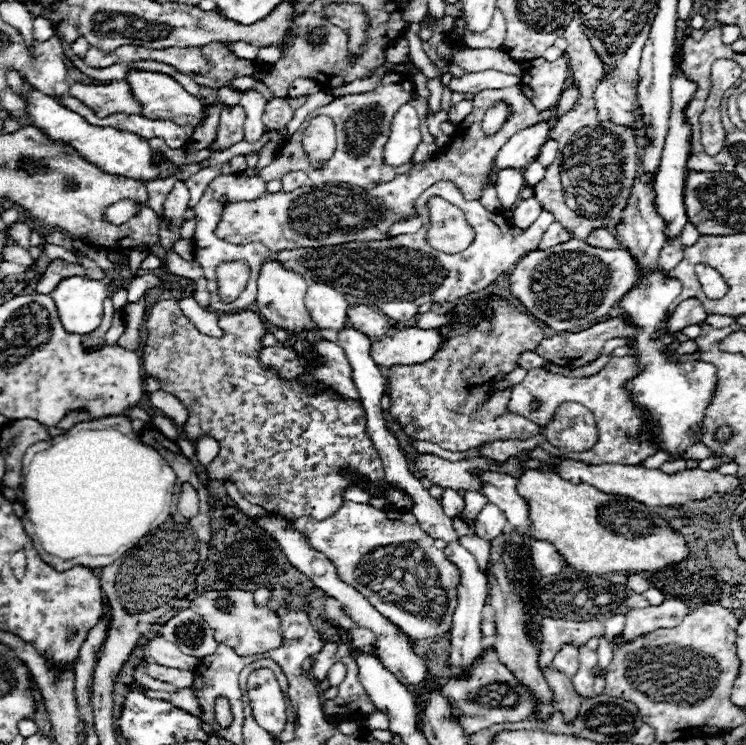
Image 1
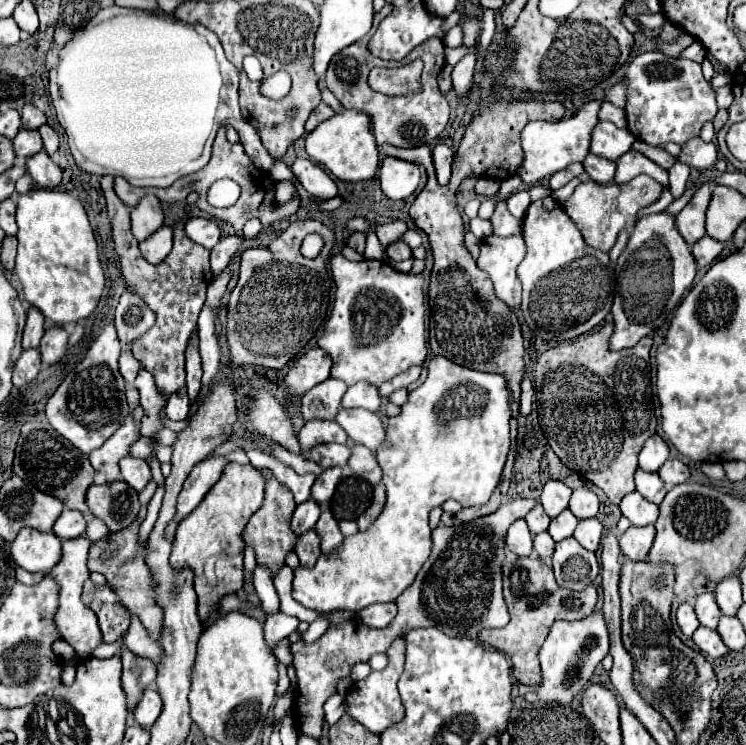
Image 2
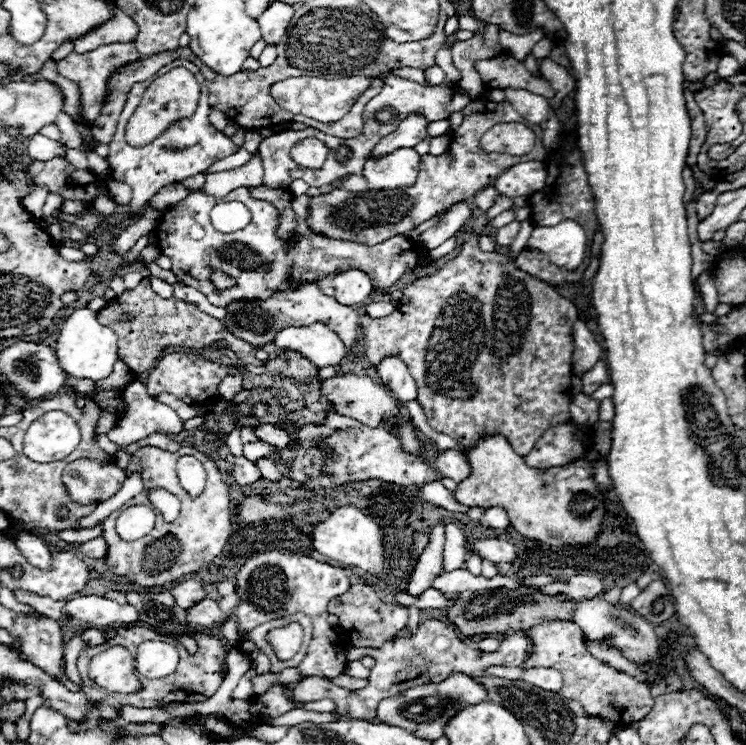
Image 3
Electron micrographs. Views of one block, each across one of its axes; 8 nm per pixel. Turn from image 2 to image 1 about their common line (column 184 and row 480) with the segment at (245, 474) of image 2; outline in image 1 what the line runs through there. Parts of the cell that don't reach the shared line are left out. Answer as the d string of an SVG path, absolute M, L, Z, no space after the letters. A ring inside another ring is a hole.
M526 470L518 478L516 486L518 494L530 506L530 528L526 530L528 536L536 540L544 540L554 544L554 548L564 556L566 564L580 572L590 574L612 574L612 572L654 572L662 570L672 562L682 562L688 556L688 548L684 540L668 528L668 522L656 516L648 506L616 494L600 492L590 484L572 484L562 480L556 472L542 472L542 470Z

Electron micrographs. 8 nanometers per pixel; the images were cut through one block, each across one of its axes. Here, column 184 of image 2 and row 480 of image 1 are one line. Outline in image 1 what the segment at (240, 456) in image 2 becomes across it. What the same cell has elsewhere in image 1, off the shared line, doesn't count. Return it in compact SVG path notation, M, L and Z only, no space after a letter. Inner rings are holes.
M482 472L480 478L482 478L480 494L484 494L490 504L506 512L508 524L512 528L524 532L530 526L528 504L524 502L524 498L516 494L516 478L500 472Z

